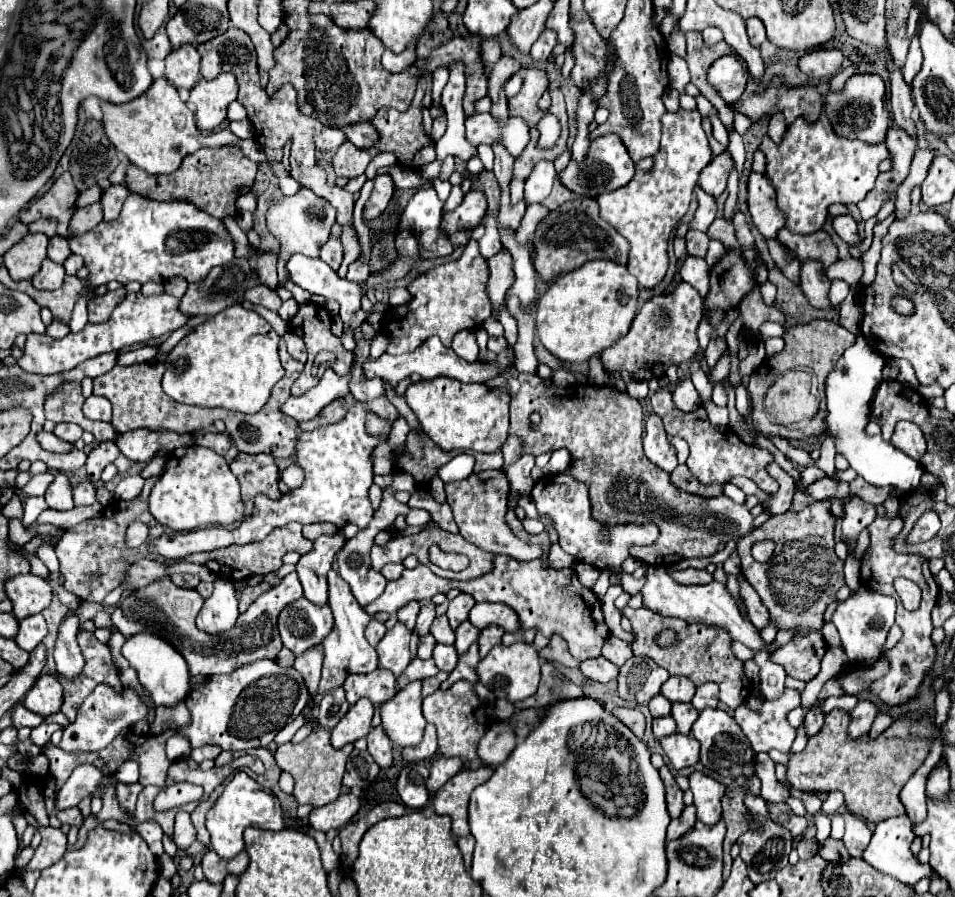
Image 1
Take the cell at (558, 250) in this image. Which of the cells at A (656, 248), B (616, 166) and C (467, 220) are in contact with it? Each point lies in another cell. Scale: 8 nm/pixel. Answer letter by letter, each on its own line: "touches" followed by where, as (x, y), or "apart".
A: touches (614, 229)
B: touches (588, 196)
C: apart

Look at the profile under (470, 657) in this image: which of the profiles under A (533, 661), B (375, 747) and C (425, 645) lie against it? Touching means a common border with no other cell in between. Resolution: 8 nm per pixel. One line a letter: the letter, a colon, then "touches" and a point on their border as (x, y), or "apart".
A: touches (477, 671)
B: apart
C: apart

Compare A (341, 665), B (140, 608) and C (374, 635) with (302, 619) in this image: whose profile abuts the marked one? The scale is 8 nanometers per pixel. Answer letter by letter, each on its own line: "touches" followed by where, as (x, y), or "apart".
A: touches (333, 623)
B: touches (278, 618)
C: apart

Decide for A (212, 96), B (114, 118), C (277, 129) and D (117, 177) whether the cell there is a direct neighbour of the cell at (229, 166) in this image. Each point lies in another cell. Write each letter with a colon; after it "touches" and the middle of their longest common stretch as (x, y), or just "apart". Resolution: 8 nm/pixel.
A: apart
B: touches (192, 153)
C: apart
D: touches (125, 174)

